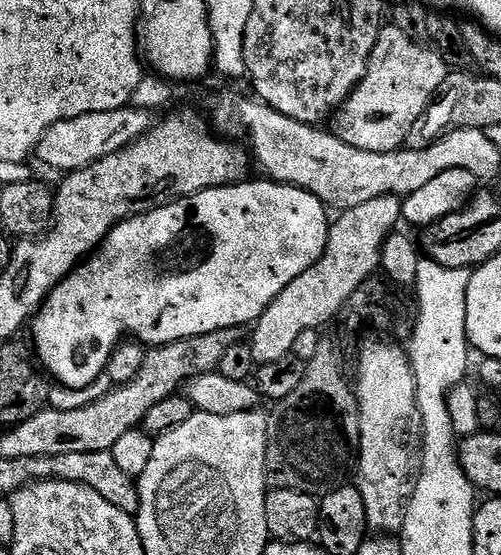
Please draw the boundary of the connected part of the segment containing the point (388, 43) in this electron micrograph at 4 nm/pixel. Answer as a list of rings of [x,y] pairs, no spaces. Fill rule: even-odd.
[[[383,26],[364,77],[346,98],[346,104],[336,112],[336,134],[348,145],[368,153],[399,150],[405,144],[402,142],[413,133],[414,126],[423,122],[447,74],[448,66],[440,50],[417,44],[396,26]]]

